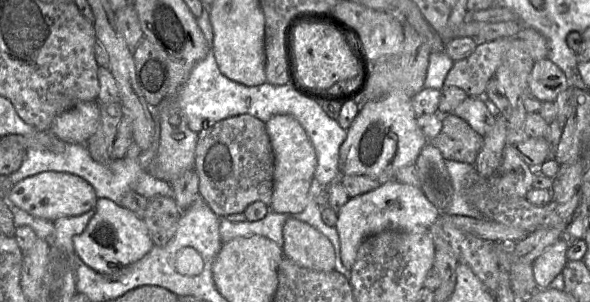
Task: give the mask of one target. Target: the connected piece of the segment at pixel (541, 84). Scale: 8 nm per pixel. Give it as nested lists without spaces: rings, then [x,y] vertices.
[[[549,59],[535,61],[529,75],[528,90],[541,102],[554,102],[558,94],[571,86],[565,73]]]

